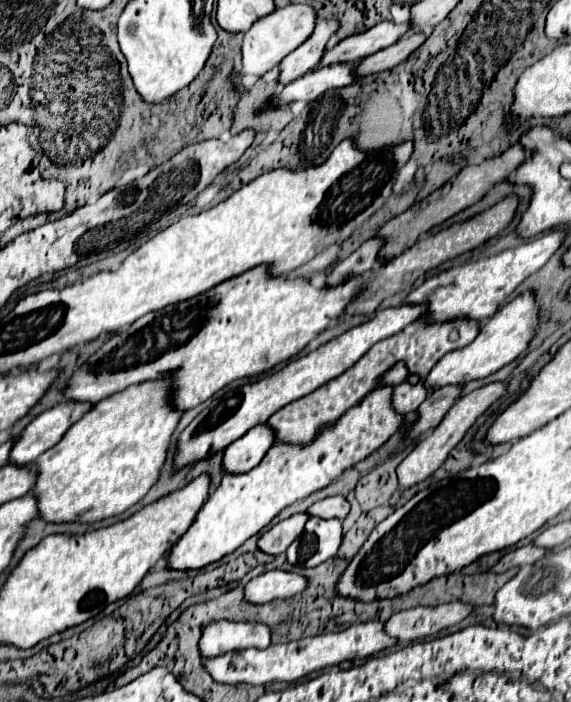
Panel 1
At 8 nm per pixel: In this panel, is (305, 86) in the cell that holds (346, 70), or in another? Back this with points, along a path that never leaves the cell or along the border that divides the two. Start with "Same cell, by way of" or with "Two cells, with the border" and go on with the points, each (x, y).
Same cell, by way of (325, 76)

